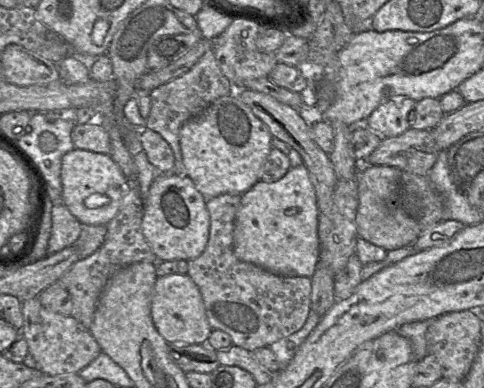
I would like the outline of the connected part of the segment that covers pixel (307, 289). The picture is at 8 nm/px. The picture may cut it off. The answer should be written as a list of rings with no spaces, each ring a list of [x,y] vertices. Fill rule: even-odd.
[[[223,194],[206,201],[210,216],[209,239],[204,252],[196,259],[188,261],[187,275],[200,290],[212,330],[226,332],[231,337],[232,344],[253,352],[261,347],[269,347],[303,327],[311,310],[312,286],[309,277],[281,276],[237,259],[233,251],[233,233],[240,201],[241,195],[232,194]]]

